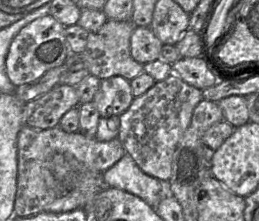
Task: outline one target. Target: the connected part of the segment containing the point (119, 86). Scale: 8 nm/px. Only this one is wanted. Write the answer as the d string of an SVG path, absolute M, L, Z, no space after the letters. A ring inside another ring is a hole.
M114 76L101 81L93 98L93 104L102 118L120 116L135 99L130 81Z

